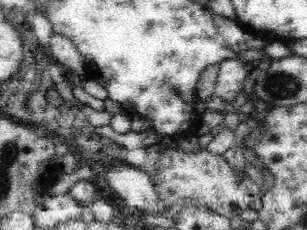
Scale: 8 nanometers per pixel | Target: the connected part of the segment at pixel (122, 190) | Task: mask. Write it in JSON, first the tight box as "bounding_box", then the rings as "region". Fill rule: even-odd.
{"bounding_box":[106,164,164,214],"region":[[[114,164],[106,171],[110,187],[123,198],[125,204],[149,214],[162,211],[164,202],[158,198],[154,182],[138,167]]]}

